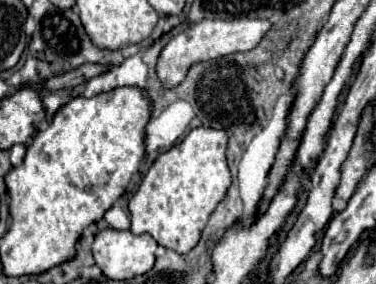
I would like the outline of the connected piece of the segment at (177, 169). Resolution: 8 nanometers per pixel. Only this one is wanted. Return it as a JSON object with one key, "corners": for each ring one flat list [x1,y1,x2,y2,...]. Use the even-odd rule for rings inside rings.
{"corners":[[195,127,179,145,161,153,129,201,131,231,135,235,149,233,159,245,177,253,189,253,197,245,209,215,225,199,231,185,225,149,225,131]]}

